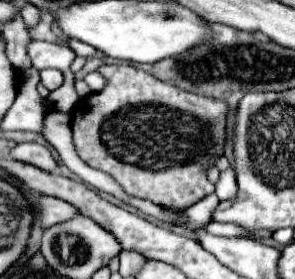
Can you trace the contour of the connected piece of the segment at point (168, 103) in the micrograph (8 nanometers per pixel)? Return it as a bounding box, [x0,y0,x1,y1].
[72,65,228,209]

